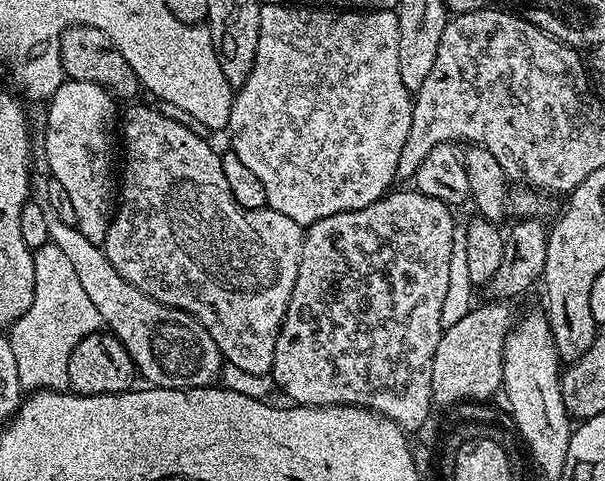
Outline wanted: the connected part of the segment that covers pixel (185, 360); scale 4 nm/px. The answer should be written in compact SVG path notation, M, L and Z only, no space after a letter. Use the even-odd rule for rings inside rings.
M48 209L45 210L44 216L49 240L57 243L62 249L62 253L66 253L66 257L70 257L70 265L74 265L74 273L78 273L78 281L82 281L82 289L86 289L86 295L90 297L90 301L94 301L94 307L98 309L101 322L111 334L115 335L118 341L122 341L126 353L130 353L139 378L145 384L183 391L185 387L211 387L221 378L222 356L218 345L214 341L214 337L210 337L210 333L206 333L206 329L193 315L182 309L174 309L170 305L162 305L158 301L154 301L154 297L150 297L139 291L134 285L130 285L130 281L123 279L114 269L114 265L110 265L110 261L104 256L103 246L86 241L86 237L82 237L80 230L75 226L71 227L63 223L58 218L58 213Z

